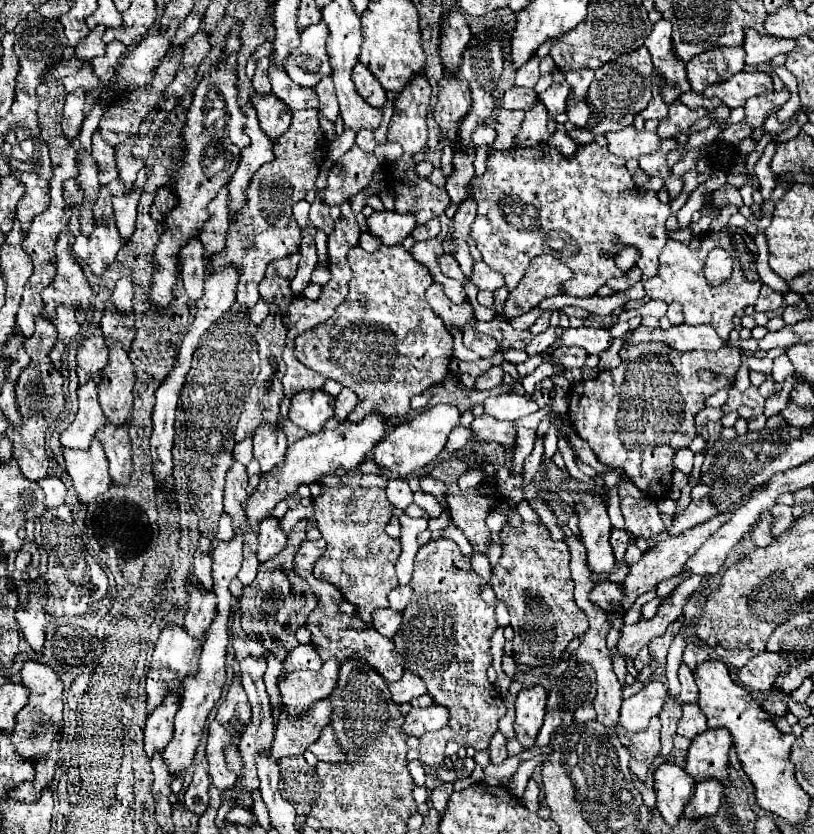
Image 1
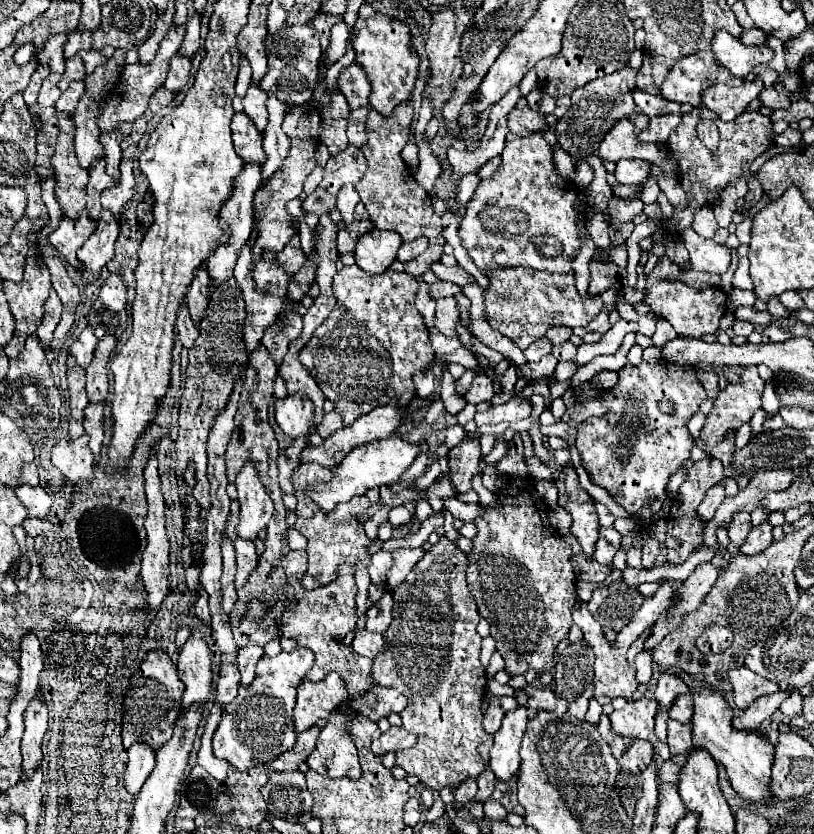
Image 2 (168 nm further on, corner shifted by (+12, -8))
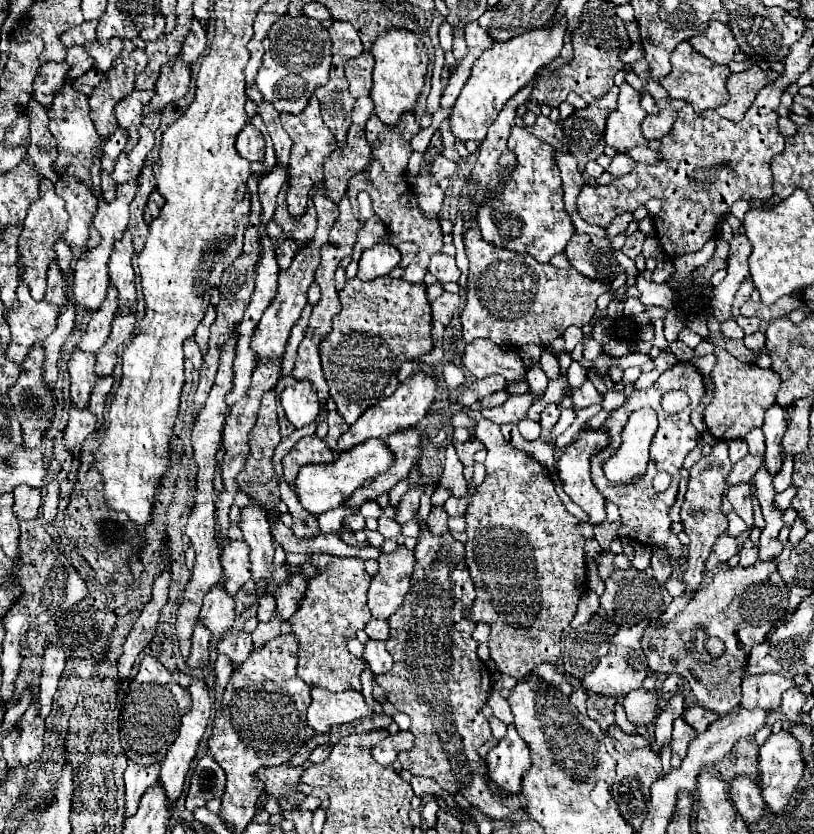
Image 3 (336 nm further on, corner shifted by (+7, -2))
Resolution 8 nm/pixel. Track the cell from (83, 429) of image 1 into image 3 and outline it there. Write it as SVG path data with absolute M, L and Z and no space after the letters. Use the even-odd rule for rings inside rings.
M76 350L68 362L68 372L70 372L70 396L72 404L80 410L86 408L92 388L96 384L96 374L94 374L94 354L86 354L82 350Z

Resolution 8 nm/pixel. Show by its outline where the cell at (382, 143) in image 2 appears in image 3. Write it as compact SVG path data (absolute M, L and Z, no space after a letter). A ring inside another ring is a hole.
M404 112L400 116L398 124L394 124L394 126L380 122L378 116L370 116L370 120L366 122L366 138L372 146L372 162L362 174L356 174L348 184L348 196L350 198L356 196L358 190L366 190L370 194L376 216L384 222L384 226L392 234L392 236L388 236L390 242L406 242L408 240L408 242L418 244L416 260L410 262L410 266L406 268L406 272L402 276L404 280L410 280L410 282L422 282L424 280L430 256L438 254L442 248L440 218L430 218L424 214L424 210L418 204L416 192L412 190L412 186L408 184L408 178L406 178L406 164L412 156L410 138L414 134L418 134L418 130L420 130L420 124L416 122L414 112ZM376 168L380 168L378 178L376 178Z

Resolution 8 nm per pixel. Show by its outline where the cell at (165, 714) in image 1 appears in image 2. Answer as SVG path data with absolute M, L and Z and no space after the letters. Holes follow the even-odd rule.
M133 744L127 752L129 760L125 766L125 788L129 794L137 796L141 786L145 784L145 780L149 778L149 774L155 768L155 754L147 744Z

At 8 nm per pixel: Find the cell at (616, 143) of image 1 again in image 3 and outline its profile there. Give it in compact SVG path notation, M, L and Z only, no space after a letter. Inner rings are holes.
M624 82L620 86L618 106L606 120L606 144L612 146L618 154L624 154L634 146L648 146L648 140L644 140L640 132L640 124L646 116L646 110L640 106L640 94Z

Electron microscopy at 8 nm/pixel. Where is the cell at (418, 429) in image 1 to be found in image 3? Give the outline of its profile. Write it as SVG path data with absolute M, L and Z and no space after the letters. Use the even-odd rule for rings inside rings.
M370 438L362 444L352 446L350 450L344 450L332 464L306 464L302 466L302 470L298 472L296 478L296 494L300 504L304 506L306 512L318 516L322 512L328 512L332 508L342 506L356 488L364 486L366 480L374 480L376 476L388 472L388 468L394 462L394 454L390 450L390 446L380 440L380 438Z

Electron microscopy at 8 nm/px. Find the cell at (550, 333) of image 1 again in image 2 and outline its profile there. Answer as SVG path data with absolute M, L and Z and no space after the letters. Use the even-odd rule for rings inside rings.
M517 366L507 368L503 372L503 376L501 376L501 392L513 392L515 382L517 382Z

